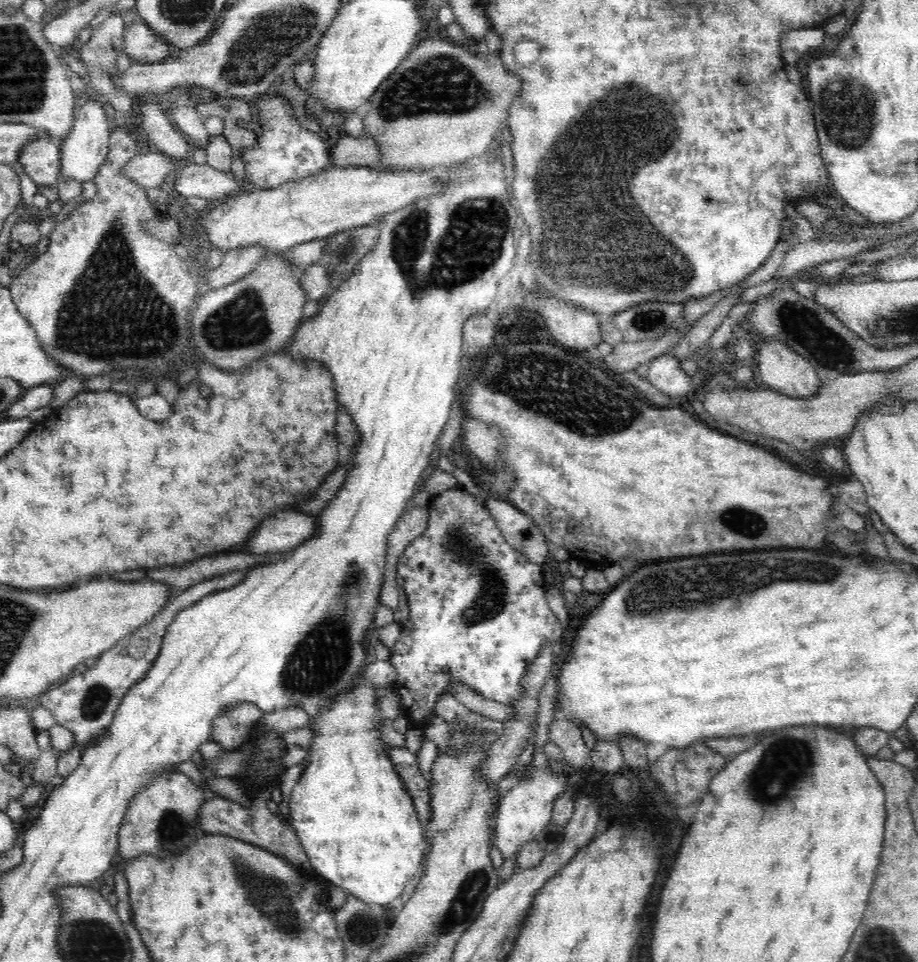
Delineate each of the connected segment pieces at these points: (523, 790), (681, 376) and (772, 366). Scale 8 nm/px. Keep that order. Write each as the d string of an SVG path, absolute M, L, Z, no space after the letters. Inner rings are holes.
M543 761L537 763L536 774L520 786L512 788L502 800L497 812L495 834L496 848L504 860L513 860L519 850L530 841L537 841L544 828L550 824L554 802L567 788L567 776L563 773L554 776L554 772Z
M670 352L663 353L654 358L648 365L648 382L651 382L658 390L671 396L672 398L688 398L692 396L692 376L681 365L682 361L676 354Z
M760 339L756 345L759 348L756 356L757 376L760 376L765 388L770 388L788 397L804 400L811 399L819 393L825 381L818 376L817 370L806 358L780 343L780 341Z

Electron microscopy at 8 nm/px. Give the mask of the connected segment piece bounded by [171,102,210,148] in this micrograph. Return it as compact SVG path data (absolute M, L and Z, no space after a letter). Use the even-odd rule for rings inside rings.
M199 102L194 105L178 105L172 110L171 119L176 128L193 143L193 146L204 148L206 138L210 138L210 133L205 127L204 118L199 113L199 105ZM194 140L196 142L193 142Z

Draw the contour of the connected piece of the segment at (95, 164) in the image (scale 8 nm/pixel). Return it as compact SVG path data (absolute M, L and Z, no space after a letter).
M94 97L85 100L80 112L75 117L69 135L60 143L61 176L76 178L81 183L86 182L86 180L93 180L109 151L110 133L114 127L112 113L113 110L104 100L97 100Z

